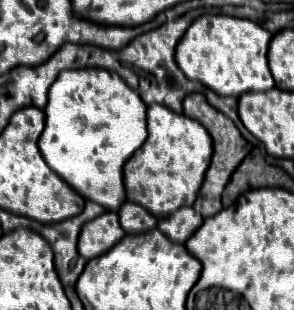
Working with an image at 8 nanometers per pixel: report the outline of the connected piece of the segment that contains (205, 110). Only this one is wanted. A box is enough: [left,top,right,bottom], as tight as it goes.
[184,94,248,216]

